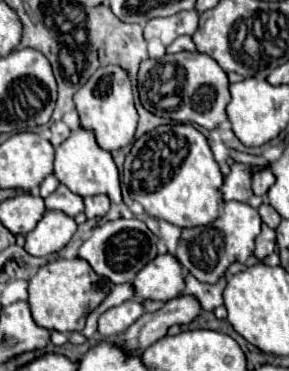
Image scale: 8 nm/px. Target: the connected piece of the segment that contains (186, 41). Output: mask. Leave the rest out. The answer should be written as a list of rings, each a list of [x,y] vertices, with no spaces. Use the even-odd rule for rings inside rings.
[[[183,35],[183,37],[177,37],[169,47],[167,47],[167,53],[179,53],[179,51],[195,51],[195,45],[193,45],[193,39],[189,35]]]

